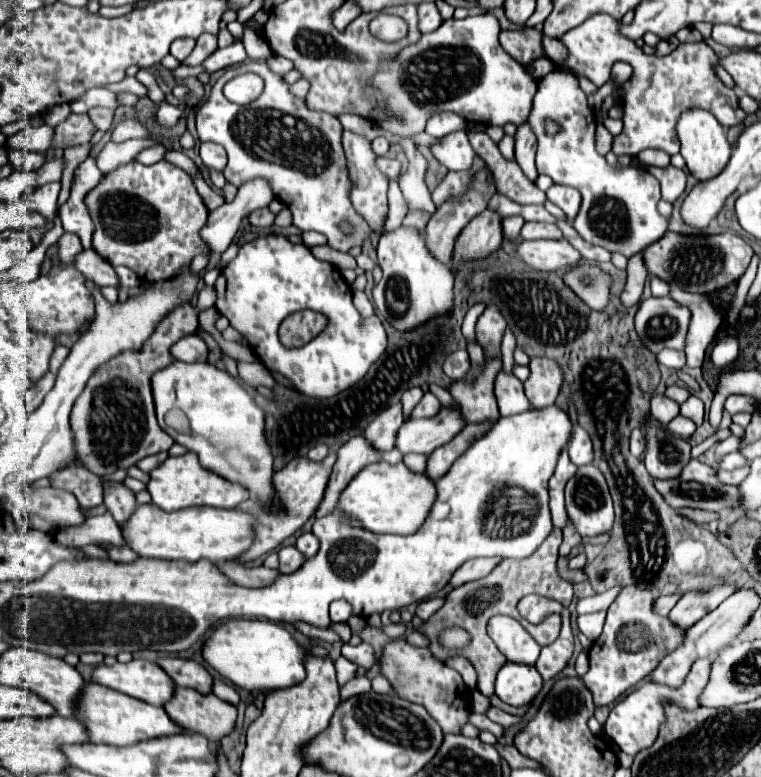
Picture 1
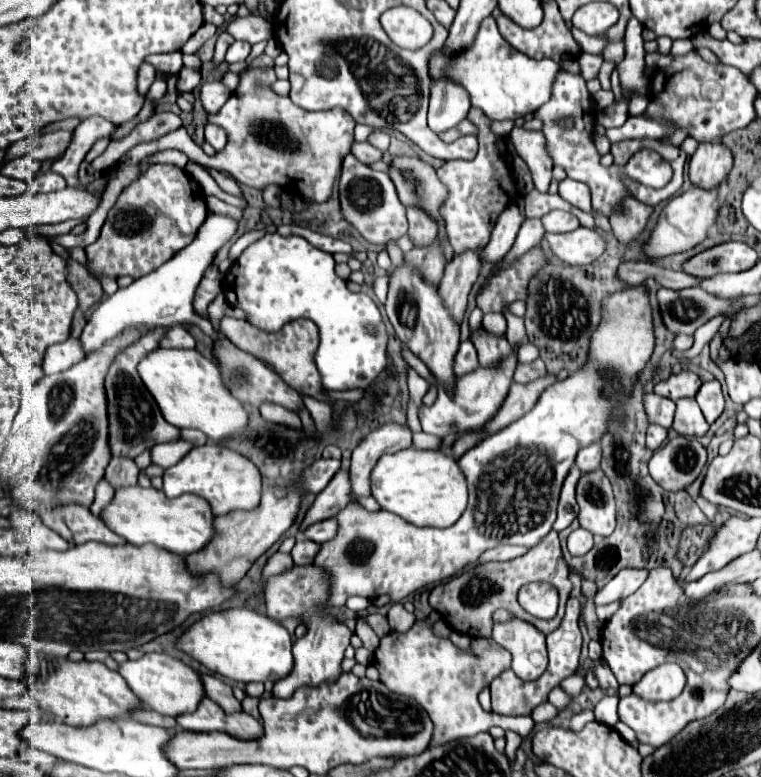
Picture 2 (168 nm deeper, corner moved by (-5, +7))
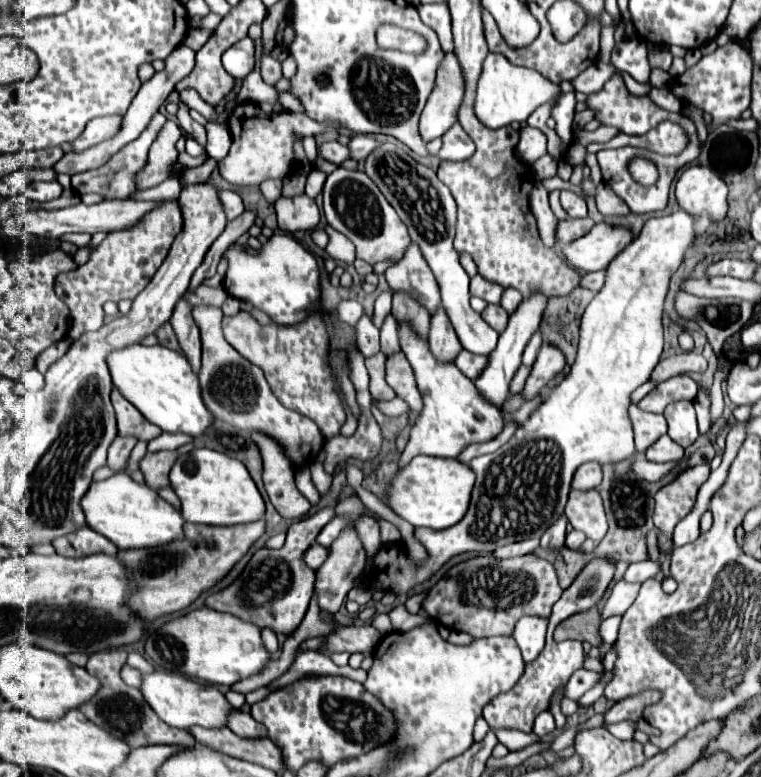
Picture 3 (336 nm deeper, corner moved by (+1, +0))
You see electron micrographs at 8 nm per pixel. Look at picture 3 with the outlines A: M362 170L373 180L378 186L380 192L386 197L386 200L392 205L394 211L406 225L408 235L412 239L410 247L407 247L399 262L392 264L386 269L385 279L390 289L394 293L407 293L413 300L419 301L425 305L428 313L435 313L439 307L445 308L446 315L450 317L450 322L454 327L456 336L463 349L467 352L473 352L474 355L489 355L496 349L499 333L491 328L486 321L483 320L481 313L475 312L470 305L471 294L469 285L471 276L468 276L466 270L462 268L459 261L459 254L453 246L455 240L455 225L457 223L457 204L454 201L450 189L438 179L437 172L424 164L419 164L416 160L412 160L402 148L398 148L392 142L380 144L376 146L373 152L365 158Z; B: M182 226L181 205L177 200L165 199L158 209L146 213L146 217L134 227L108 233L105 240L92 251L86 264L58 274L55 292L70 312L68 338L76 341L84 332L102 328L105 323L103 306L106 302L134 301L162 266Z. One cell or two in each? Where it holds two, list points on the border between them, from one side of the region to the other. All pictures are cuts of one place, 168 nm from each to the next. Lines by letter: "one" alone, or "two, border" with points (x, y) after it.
A: two, border (412, 243), (414, 242), (418, 246), (422, 258), (435, 277), (440, 293), (440, 305)
B: one

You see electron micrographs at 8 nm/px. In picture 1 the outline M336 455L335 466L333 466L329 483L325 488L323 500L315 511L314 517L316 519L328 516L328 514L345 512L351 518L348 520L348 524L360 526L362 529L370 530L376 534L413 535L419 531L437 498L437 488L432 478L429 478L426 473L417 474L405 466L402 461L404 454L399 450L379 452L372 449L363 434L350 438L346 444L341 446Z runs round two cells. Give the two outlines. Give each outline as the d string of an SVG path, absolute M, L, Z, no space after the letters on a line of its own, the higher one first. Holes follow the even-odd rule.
M363 434L355 435L346 444L343 444L336 453L337 459L333 466L331 477L319 508L315 511L314 517L322 518L338 512L338 502L343 489L347 488L349 482L359 474L368 464L374 462L387 462L398 464L403 460L403 453L399 450L379 452L372 449L364 439Z
M403 461L398 464L374 462L365 466L343 489L338 512L345 512L351 518L348 524L376 534L413 535L428 518L436 498L435 481L426 473L411 471Z

